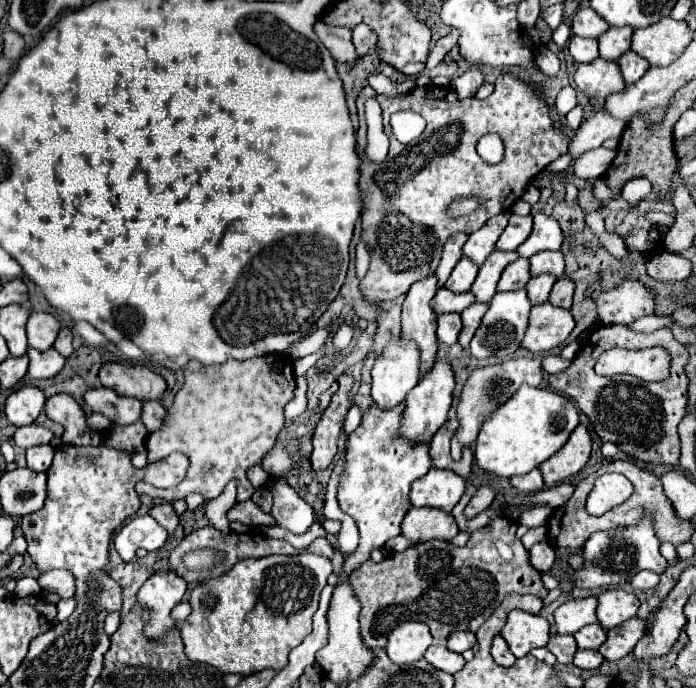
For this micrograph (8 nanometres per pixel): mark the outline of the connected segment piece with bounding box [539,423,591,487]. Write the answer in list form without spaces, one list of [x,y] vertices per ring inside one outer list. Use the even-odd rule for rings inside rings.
[[[579,423],[571,433],[569,441],[551,459],[539,465],[545,485],[547,487],[557,485],[559,481],[579,473],[583,465],[589,461],[589,455],[591,455],[591,437],[587,433],[587,427]]]

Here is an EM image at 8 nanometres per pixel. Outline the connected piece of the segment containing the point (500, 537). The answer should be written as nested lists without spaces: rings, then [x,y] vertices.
[[[499,513],[487,527],[475,531],[465,547],[427,541],[403,553],[391,553],[381,563],[365,561],[349,575],[349,583],[361,603],[359,621],[367,647],[385,647],[389,631],[403,621],[427,623],[431,635],[443,643],[455,631],[477,633],[505,595],[527,593],[545,599],[541,575],[531,567],[529,551],[515,531],[513,519]]]

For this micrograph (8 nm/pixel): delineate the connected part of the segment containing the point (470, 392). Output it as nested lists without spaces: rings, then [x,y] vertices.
[[[541,357],[511,359],[511,361],[505,361],[505,363],[499,363],[499,365],[489,365],[489,367],[483,367],[483,369],[475,369],[471,373],[471,377],[467,379],[467,383],[463,387],[463,393],[461,393],[461,399],[459,399],[457,417],[459,417],[461,425],[455,433],[455,437],[451,439],[451,457],[457,461],[461,457],[461,447],[475,443],[475,439],[481,431],[481,425],[489,417],[489,413],[495,411],[495,407],[503,405],[519,389],[521,383],[537,387],[541,383],[541,379],[543,379]]]

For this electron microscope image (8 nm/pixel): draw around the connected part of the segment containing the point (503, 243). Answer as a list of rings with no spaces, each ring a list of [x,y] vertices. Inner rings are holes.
[[[511,215],[509,217],[509,225],[505,227],[503,235],[497,241],[497,249],[499,251],[515,251],[531,233],[531,215],[527,217],[519,217],[519,215]]]

